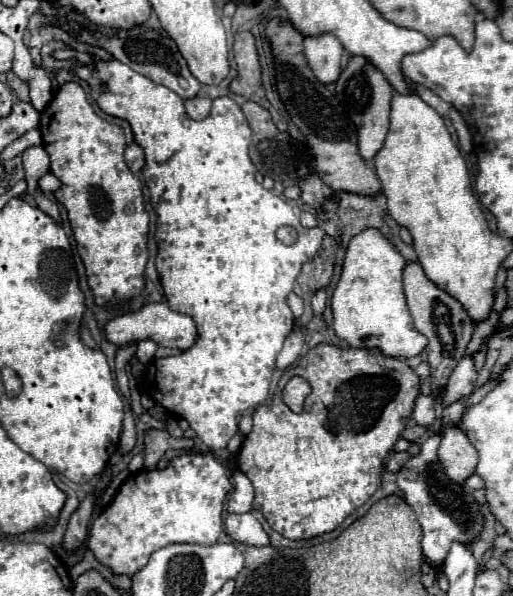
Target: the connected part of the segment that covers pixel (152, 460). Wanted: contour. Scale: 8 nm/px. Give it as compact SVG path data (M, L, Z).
M151 429L145 435L145 469L153 471L159 463L159 459L165 455L167 449L191 449L191 439L173 439L167 431Z

